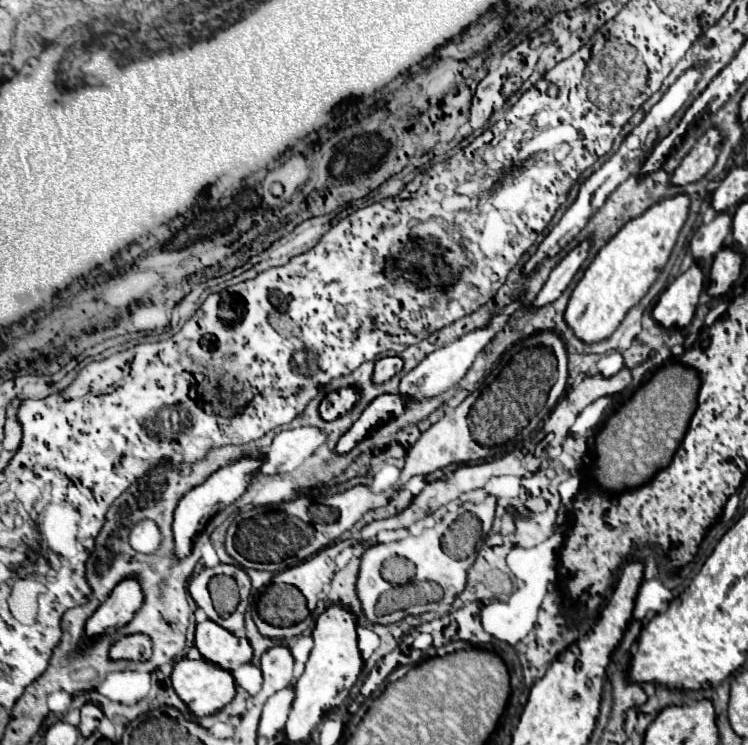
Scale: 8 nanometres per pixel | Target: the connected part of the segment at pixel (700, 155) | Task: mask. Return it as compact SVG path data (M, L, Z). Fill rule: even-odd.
M716 126L708 128L708 132L698 138L694 148L680 162L680 166L674 170L672 182L678 186L684 186L688 182L700 180L714 166L720 146L722 146L722 140L724 140L724 136Z

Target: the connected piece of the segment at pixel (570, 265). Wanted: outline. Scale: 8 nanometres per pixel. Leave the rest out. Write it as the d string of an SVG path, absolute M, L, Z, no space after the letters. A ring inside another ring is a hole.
M588 238L582 240L578 246L574 246L558 264L556 268L550 272L550 278L548 282L544 284L544 288L540 290L540 294L536 296L536 300L532 302L534 308L540 308L540 306L546 306L550 302L554 302L562 292L564 288L570 284L570 280L574 278L574 274L578 272L578 268L582 266L582 262L586 260L588 256Z

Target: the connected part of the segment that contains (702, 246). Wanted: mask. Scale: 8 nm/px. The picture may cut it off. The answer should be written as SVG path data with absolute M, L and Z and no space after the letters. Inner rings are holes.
M720 212L710 224L702 224L690 240L694 260L708 266L730 232L732 232L732 216L728 212Z

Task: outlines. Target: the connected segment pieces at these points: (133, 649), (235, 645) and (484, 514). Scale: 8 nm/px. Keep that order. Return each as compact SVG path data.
M142 632L116 640L110 648L112 660L148 660L152 654L152 642Z
M204 620L196 624L196 642L200 654L218 664L224 670L234 670L236 666L252 660L252 646L248 638L238 638L214 620Z
M486 496L486 500L484 502L478 502L478 504L470 504L470 502L464 502L462 506L460 506L460 512L476 512L476 516L480 518L480 522L482 522L482 532L488 532L490 530L490 526L492 526L492 522L494 522L494 508L496 508L496 498L490 498L490 496Z

